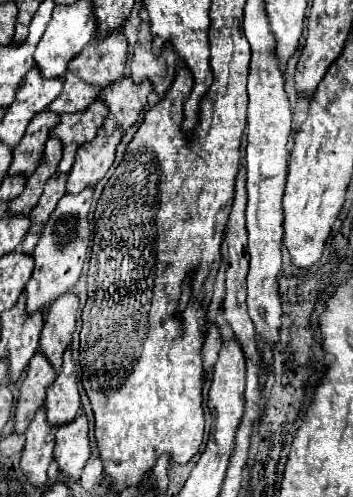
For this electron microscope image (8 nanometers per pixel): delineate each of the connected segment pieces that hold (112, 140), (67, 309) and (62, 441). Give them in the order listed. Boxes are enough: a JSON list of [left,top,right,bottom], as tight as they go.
[[67,127,123,193],[39,293,79,369],[55,413,91,481]]

